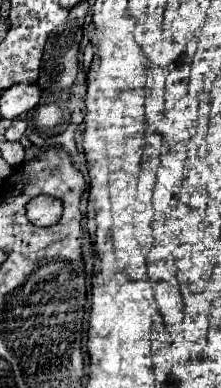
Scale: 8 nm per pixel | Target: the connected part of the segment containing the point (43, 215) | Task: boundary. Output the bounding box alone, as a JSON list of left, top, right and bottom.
[26,196,62,226]

